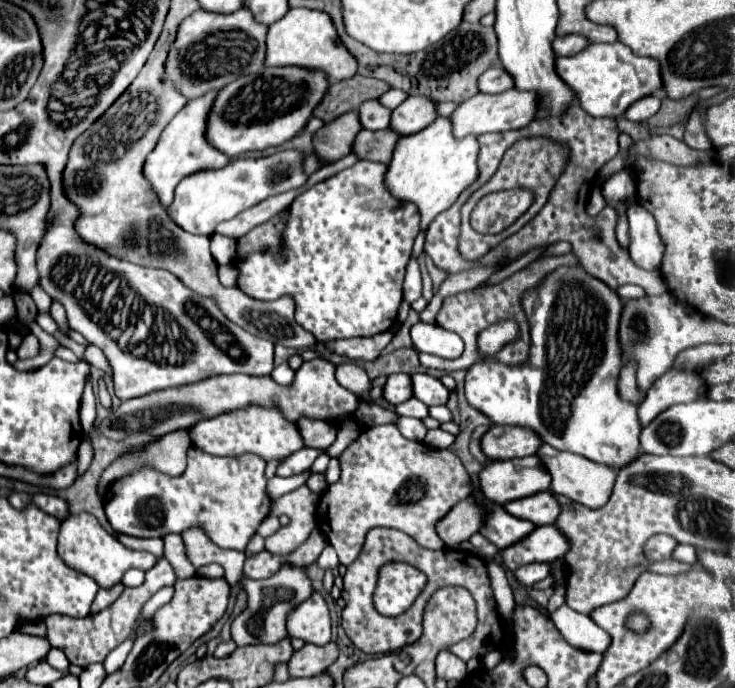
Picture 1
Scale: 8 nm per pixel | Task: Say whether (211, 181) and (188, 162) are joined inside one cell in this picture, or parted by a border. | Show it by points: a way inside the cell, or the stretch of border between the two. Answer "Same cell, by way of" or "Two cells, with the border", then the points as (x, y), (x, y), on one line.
Two cells, with the border (166, 209), (172, 204), (175, 188), (181, 183), (181, 180), (184, 180), (187, 176), (197, 174), (197, 172), (220, 170), (231, 160)

